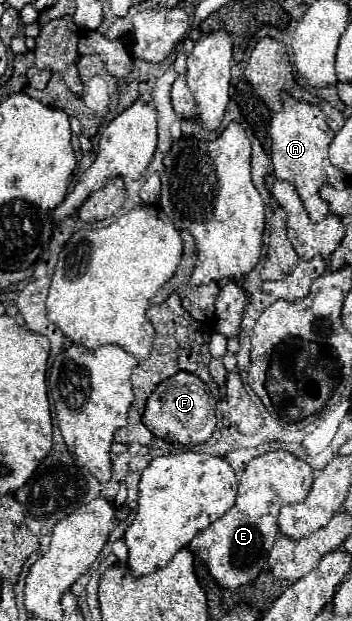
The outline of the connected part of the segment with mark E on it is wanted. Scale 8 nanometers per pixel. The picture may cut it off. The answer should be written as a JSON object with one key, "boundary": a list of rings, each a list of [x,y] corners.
{"boundary":[[[273,450],[249,460],[241,474],[235,506],[219,516],[211,526],[201,530],[189,548],[201,556],[219,584],[237,588],[255,578],[267,564],[269,550],[279,534],[279,510],[285,504],[301,502],[313,482],[313,468],[289,450]]]}

